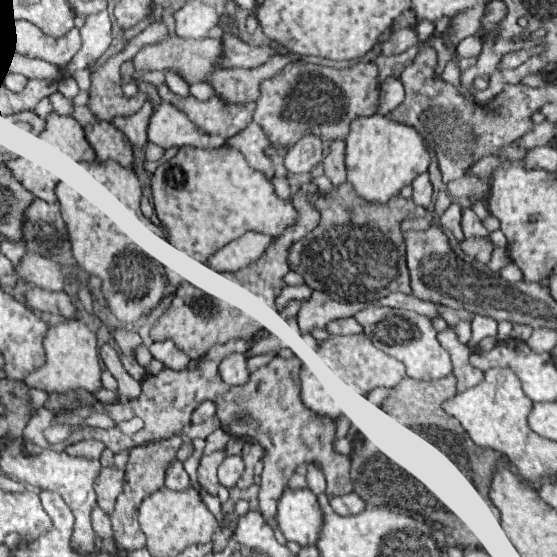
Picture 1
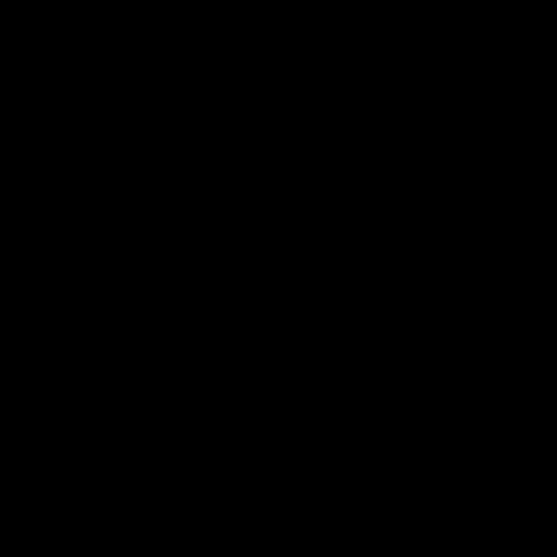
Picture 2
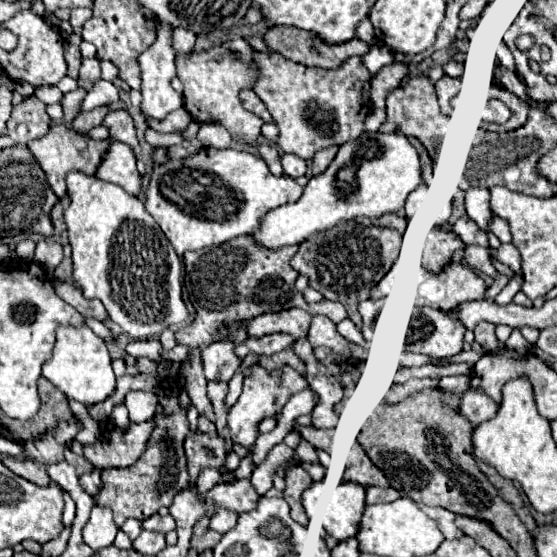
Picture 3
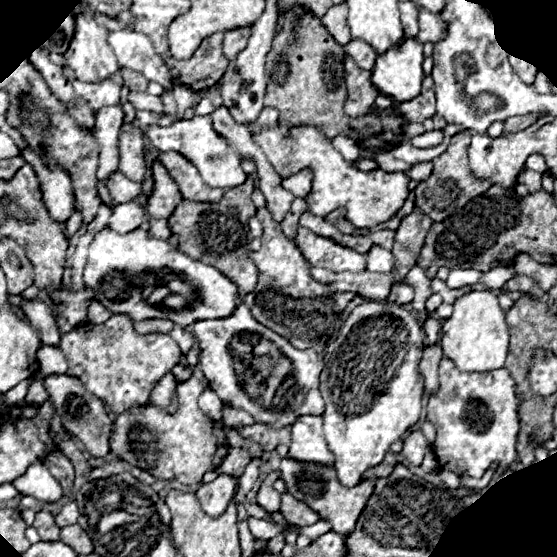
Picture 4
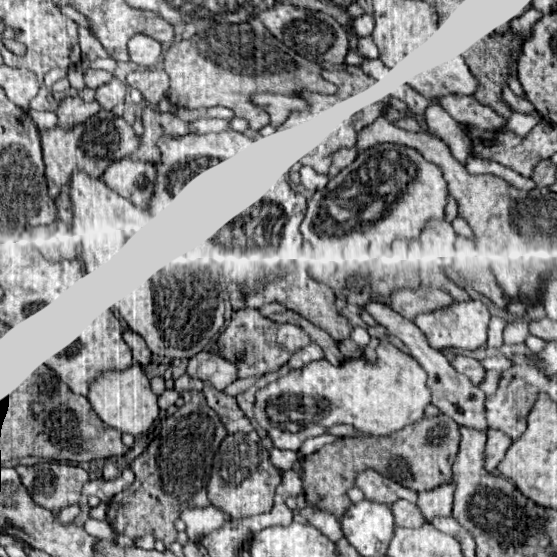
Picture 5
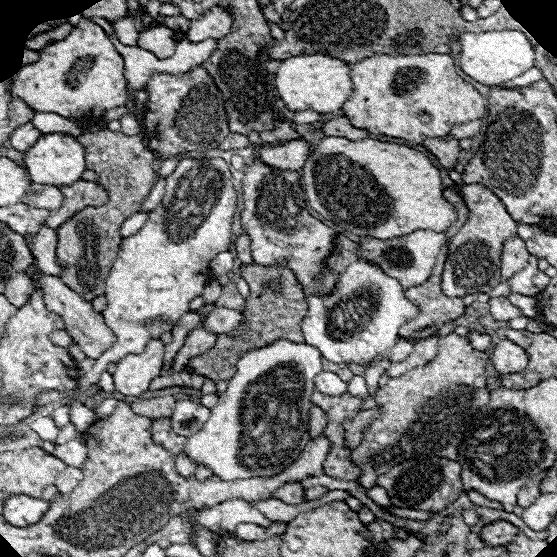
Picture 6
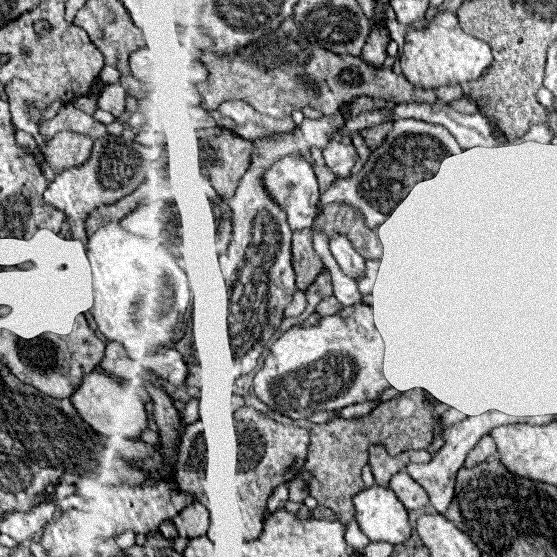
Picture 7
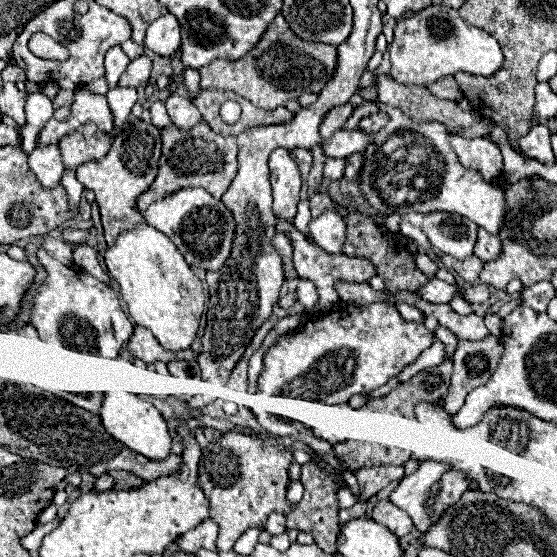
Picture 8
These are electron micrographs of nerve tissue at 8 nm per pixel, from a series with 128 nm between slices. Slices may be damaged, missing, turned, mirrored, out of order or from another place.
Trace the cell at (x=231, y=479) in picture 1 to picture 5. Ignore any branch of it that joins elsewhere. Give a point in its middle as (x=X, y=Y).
(x=384, y=397)

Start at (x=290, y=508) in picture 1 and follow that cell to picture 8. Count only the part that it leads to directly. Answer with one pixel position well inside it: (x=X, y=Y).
(x=368, y=544)

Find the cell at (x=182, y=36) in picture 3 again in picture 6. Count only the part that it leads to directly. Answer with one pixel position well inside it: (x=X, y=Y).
(x=548, y=357)

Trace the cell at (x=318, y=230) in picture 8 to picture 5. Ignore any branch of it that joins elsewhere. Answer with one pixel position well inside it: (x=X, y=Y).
(x=457, y=396)

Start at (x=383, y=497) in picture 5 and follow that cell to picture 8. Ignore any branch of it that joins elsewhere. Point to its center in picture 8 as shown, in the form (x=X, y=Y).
(x=370, y=481)

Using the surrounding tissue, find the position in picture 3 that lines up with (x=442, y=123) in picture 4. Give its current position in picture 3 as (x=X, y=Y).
(x=262, y=500)

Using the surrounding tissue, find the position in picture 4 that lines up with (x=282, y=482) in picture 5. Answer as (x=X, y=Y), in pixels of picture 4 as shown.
(x=423, y=153)

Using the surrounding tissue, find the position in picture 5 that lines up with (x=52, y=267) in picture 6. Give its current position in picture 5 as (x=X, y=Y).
(x=455, y=457)

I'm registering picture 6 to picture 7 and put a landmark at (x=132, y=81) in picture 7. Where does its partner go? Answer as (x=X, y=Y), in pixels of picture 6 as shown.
(x=516, y=340)

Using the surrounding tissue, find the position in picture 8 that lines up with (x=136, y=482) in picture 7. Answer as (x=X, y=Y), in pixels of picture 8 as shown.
(x=145, y=493)

